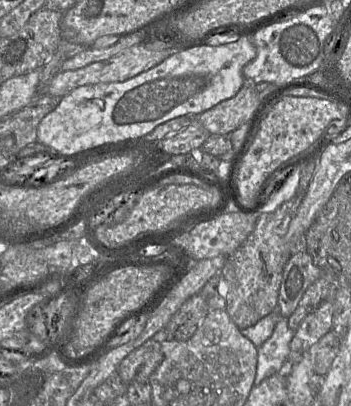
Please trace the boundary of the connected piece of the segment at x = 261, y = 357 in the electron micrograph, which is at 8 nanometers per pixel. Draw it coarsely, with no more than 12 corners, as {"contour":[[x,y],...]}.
{"contour":[[280,318],[257,347],[254,386],[283,373],[295,331]]}

